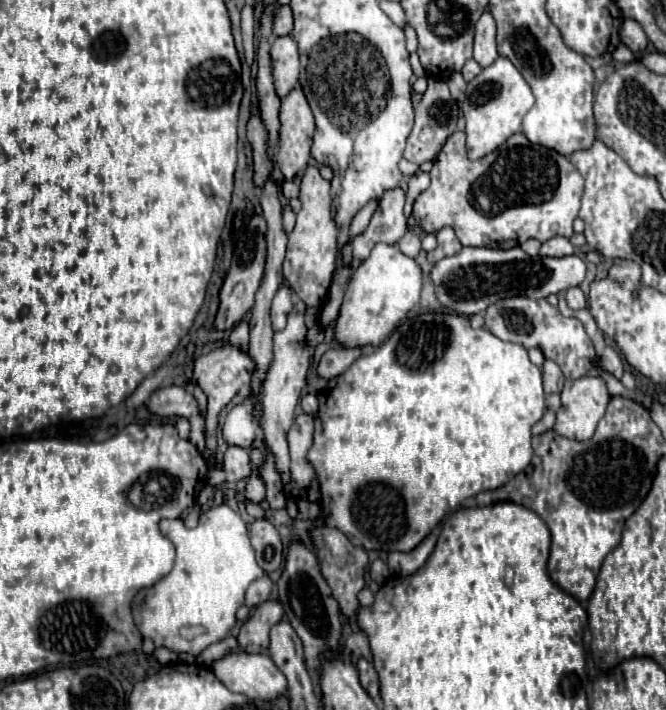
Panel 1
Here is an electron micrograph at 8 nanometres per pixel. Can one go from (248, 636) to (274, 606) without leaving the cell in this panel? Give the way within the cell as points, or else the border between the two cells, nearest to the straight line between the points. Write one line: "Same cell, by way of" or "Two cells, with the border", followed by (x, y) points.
Same cell, by way of (264, 623)

